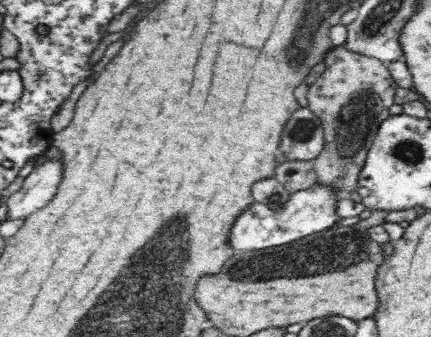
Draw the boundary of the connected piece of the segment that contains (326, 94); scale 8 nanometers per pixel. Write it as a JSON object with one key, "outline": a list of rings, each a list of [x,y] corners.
{"outline":[[[345,45],[333,46],[323,59],[325,71],[308,91],[309,109],[322,120],[325,132],[325,147],[318,155],[316,173],[319,183],[337,184],[347,197],[355,191],[358,173],[361,171],[367,152],[378,134],[378,129],[390,117],[390,107],[396,103],[398,84],[386,63],[372,55],[350,51]]]}

